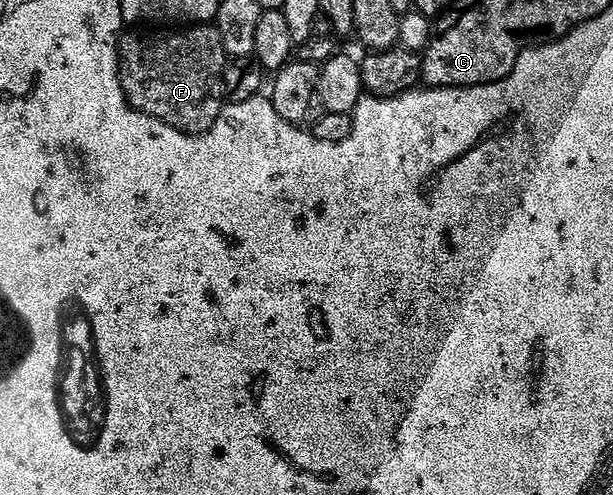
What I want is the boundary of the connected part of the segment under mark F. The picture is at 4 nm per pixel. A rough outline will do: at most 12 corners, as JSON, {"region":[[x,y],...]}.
{"region":[[211,24],[119,38],[136,112],[201,136],[225,107],[229,57]]}

